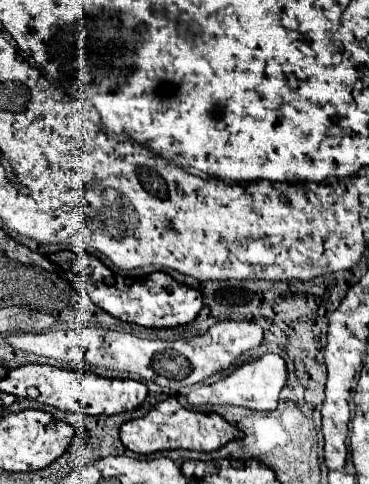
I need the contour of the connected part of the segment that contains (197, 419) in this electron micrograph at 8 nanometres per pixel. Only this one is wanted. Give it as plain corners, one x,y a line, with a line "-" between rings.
167,399
157,403
147,415
127,421
121,427
121,441
127,449
135,453
157,453
157,451
169,451
169,449
189,449
189,451
215,451
227,445
229,441
241,437
241,433
229,425
221,415
217,413
199,413
185,409
177,399

